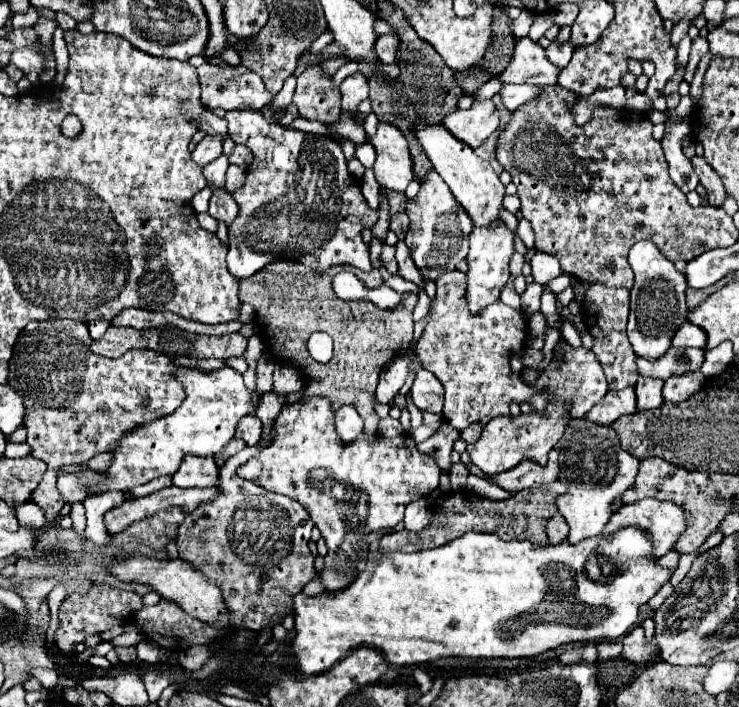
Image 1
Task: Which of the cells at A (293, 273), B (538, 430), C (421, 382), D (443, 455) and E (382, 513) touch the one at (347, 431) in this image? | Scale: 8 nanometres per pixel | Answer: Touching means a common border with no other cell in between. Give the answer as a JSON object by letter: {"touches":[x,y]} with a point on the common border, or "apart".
{"A":{"touches":[356,410]},"B":"apart","C":"apart","D":"apart","E":{"touches":[337,432]}}

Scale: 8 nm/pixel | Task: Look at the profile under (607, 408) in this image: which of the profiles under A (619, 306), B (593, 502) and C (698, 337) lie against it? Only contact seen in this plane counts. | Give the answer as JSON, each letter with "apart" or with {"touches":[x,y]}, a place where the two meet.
{"A":{"touches":[620,389]},"B":{"touches":[602,425]},"C":"apart"}

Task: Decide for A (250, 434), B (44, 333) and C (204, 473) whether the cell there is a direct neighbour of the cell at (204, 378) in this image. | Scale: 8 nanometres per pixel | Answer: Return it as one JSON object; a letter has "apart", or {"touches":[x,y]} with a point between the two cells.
{"A":{"touches":[238,422]},"B":{"touches":[162,417]},"C":{"touches":[190,454]}}

